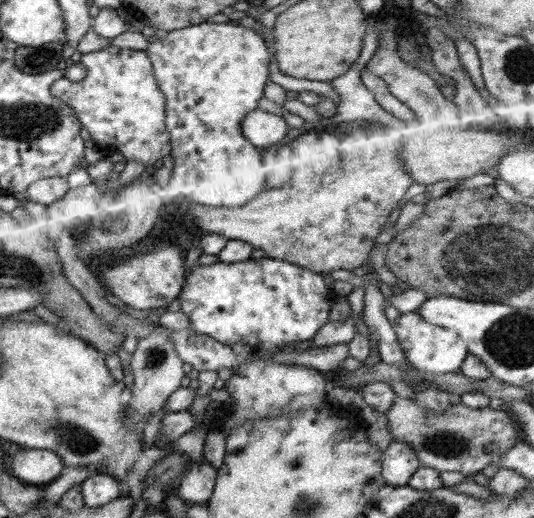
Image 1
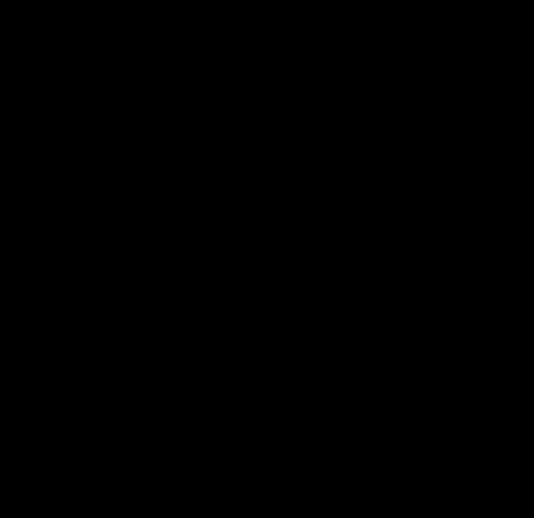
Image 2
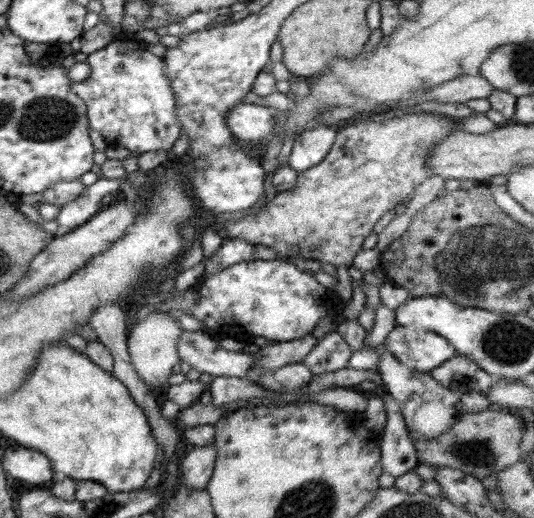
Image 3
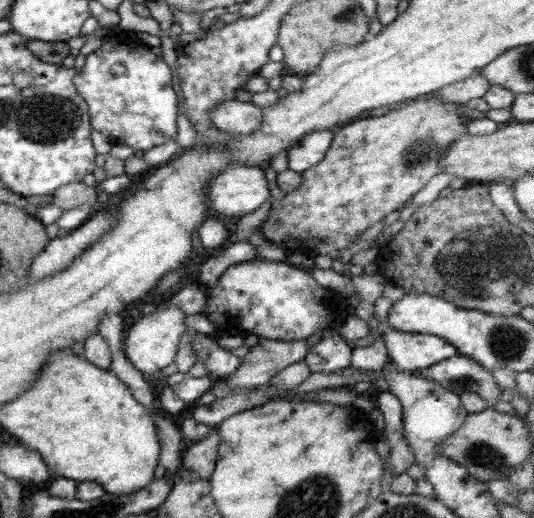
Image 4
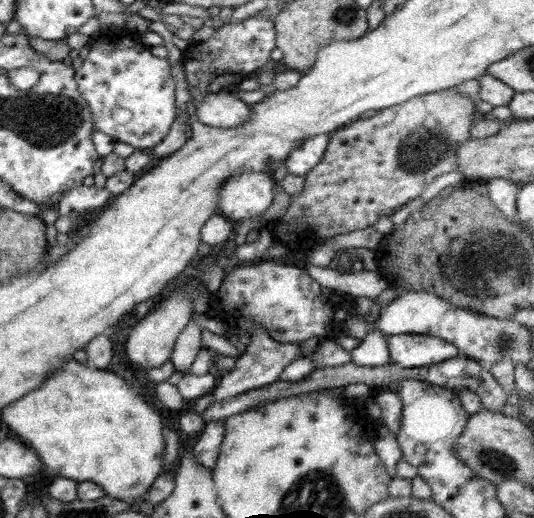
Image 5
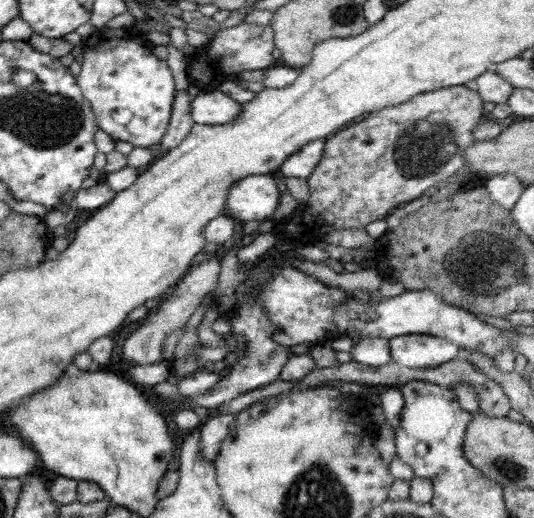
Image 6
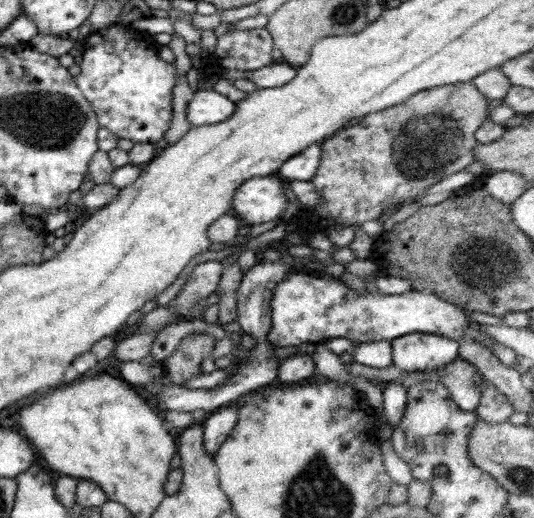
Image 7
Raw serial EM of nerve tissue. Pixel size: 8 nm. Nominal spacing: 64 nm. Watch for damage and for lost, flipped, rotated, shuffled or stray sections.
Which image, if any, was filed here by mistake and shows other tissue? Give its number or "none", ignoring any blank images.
none

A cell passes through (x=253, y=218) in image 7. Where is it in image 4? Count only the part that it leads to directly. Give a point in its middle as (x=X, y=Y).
(x=239, y=189)

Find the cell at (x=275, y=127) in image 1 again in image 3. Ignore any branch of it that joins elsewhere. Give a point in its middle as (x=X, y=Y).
(x=245, y=122)

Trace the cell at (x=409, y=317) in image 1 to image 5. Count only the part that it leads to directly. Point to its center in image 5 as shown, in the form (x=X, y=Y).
(x=410, y=351)

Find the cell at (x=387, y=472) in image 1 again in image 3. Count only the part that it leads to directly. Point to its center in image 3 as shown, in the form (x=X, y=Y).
(x=398, y=454)

